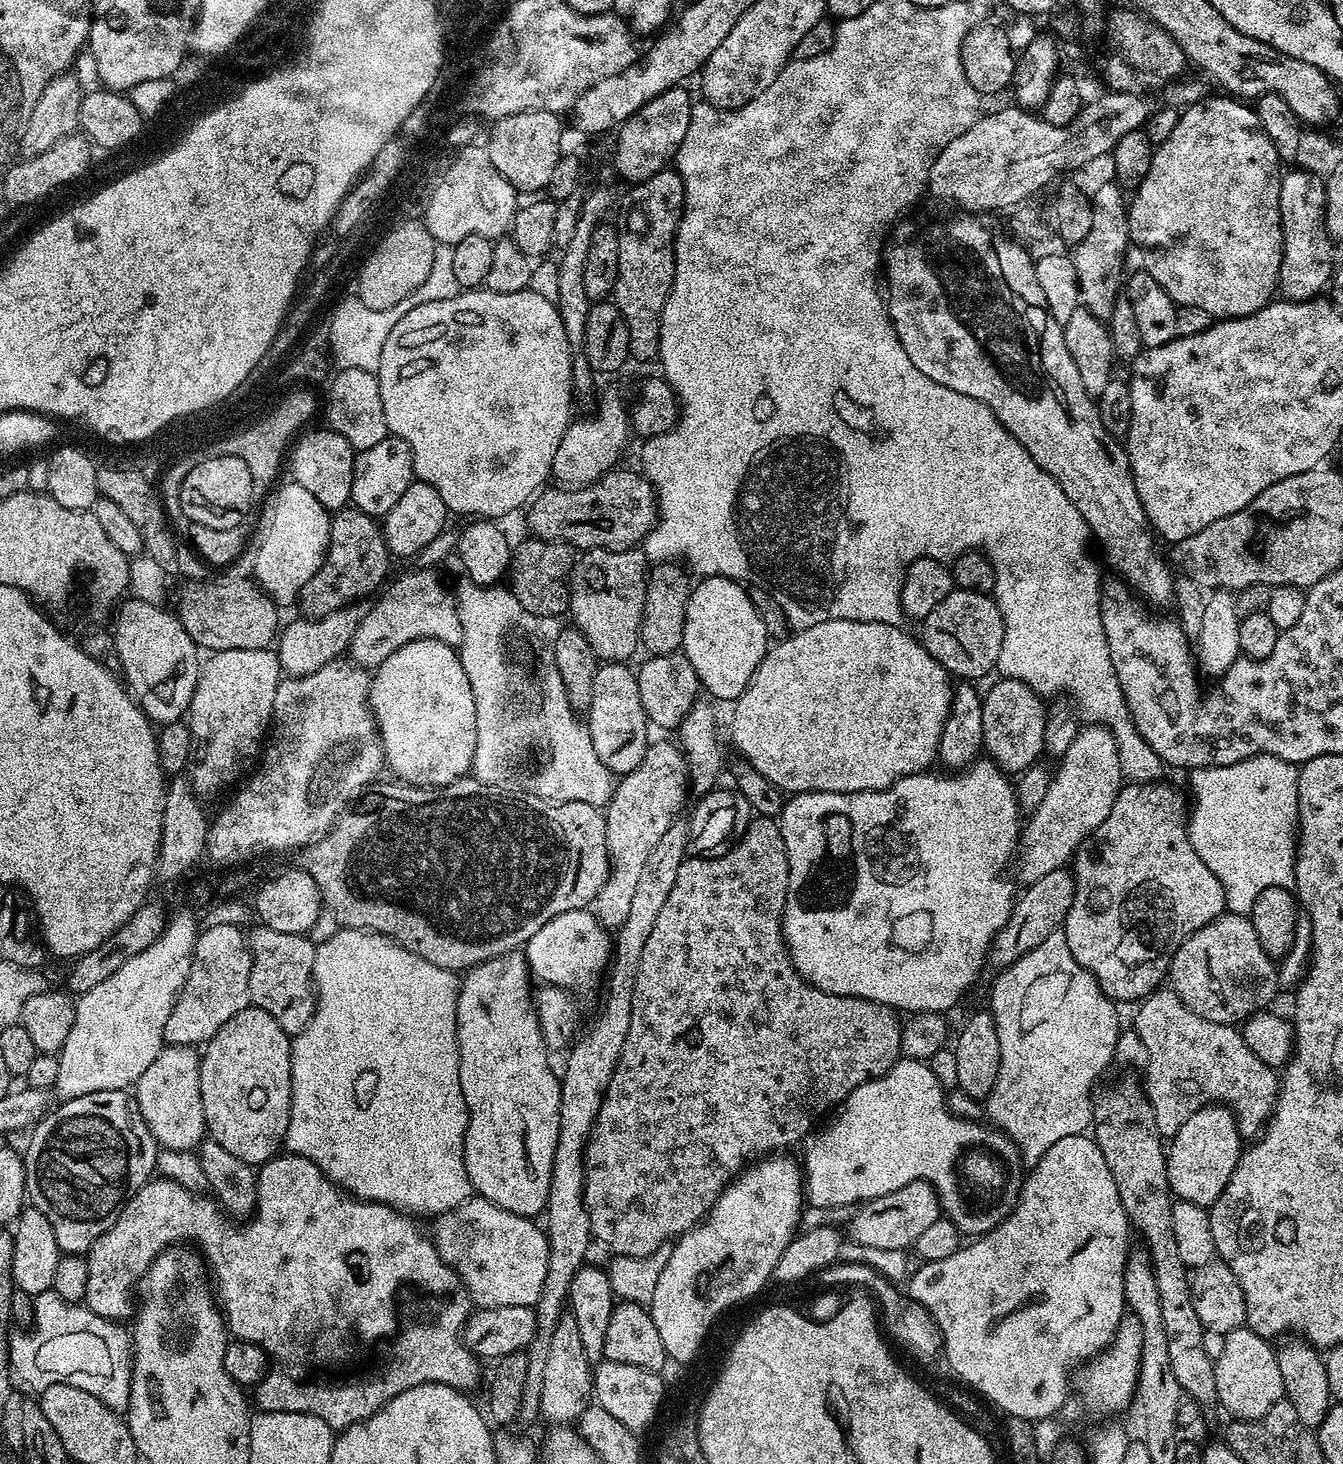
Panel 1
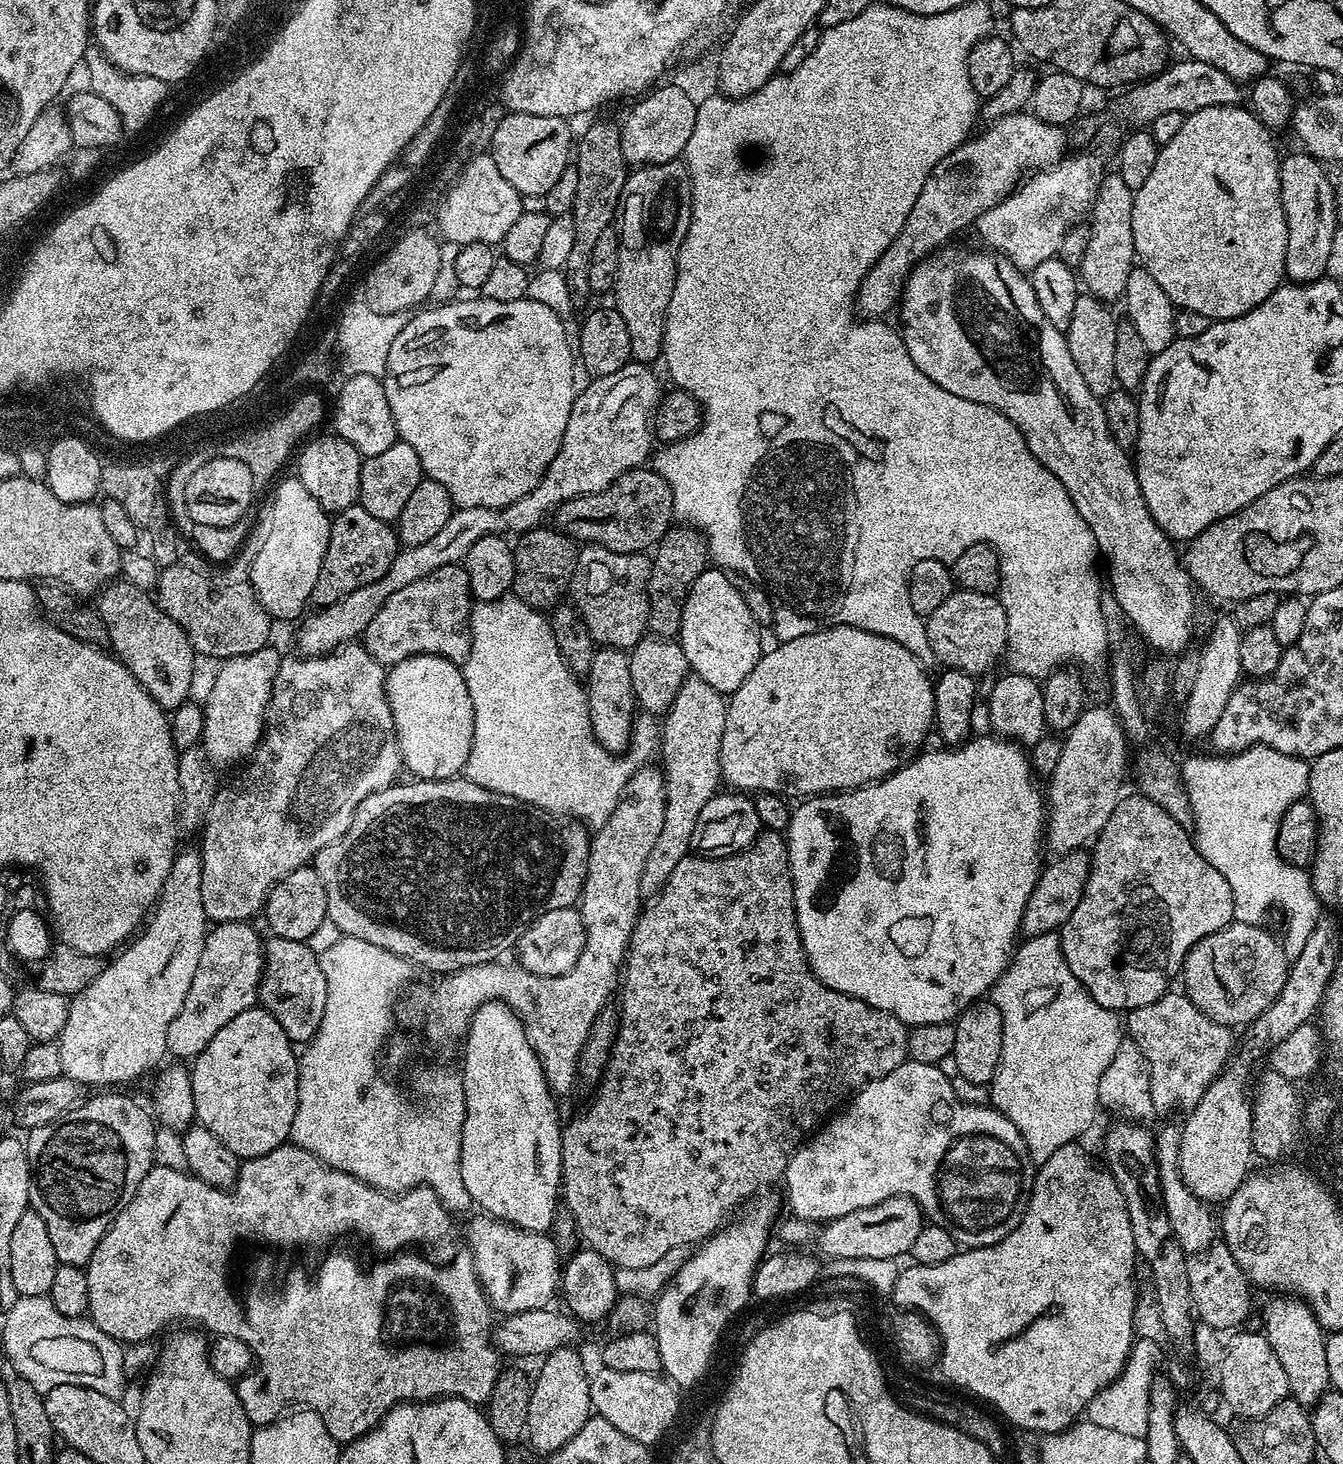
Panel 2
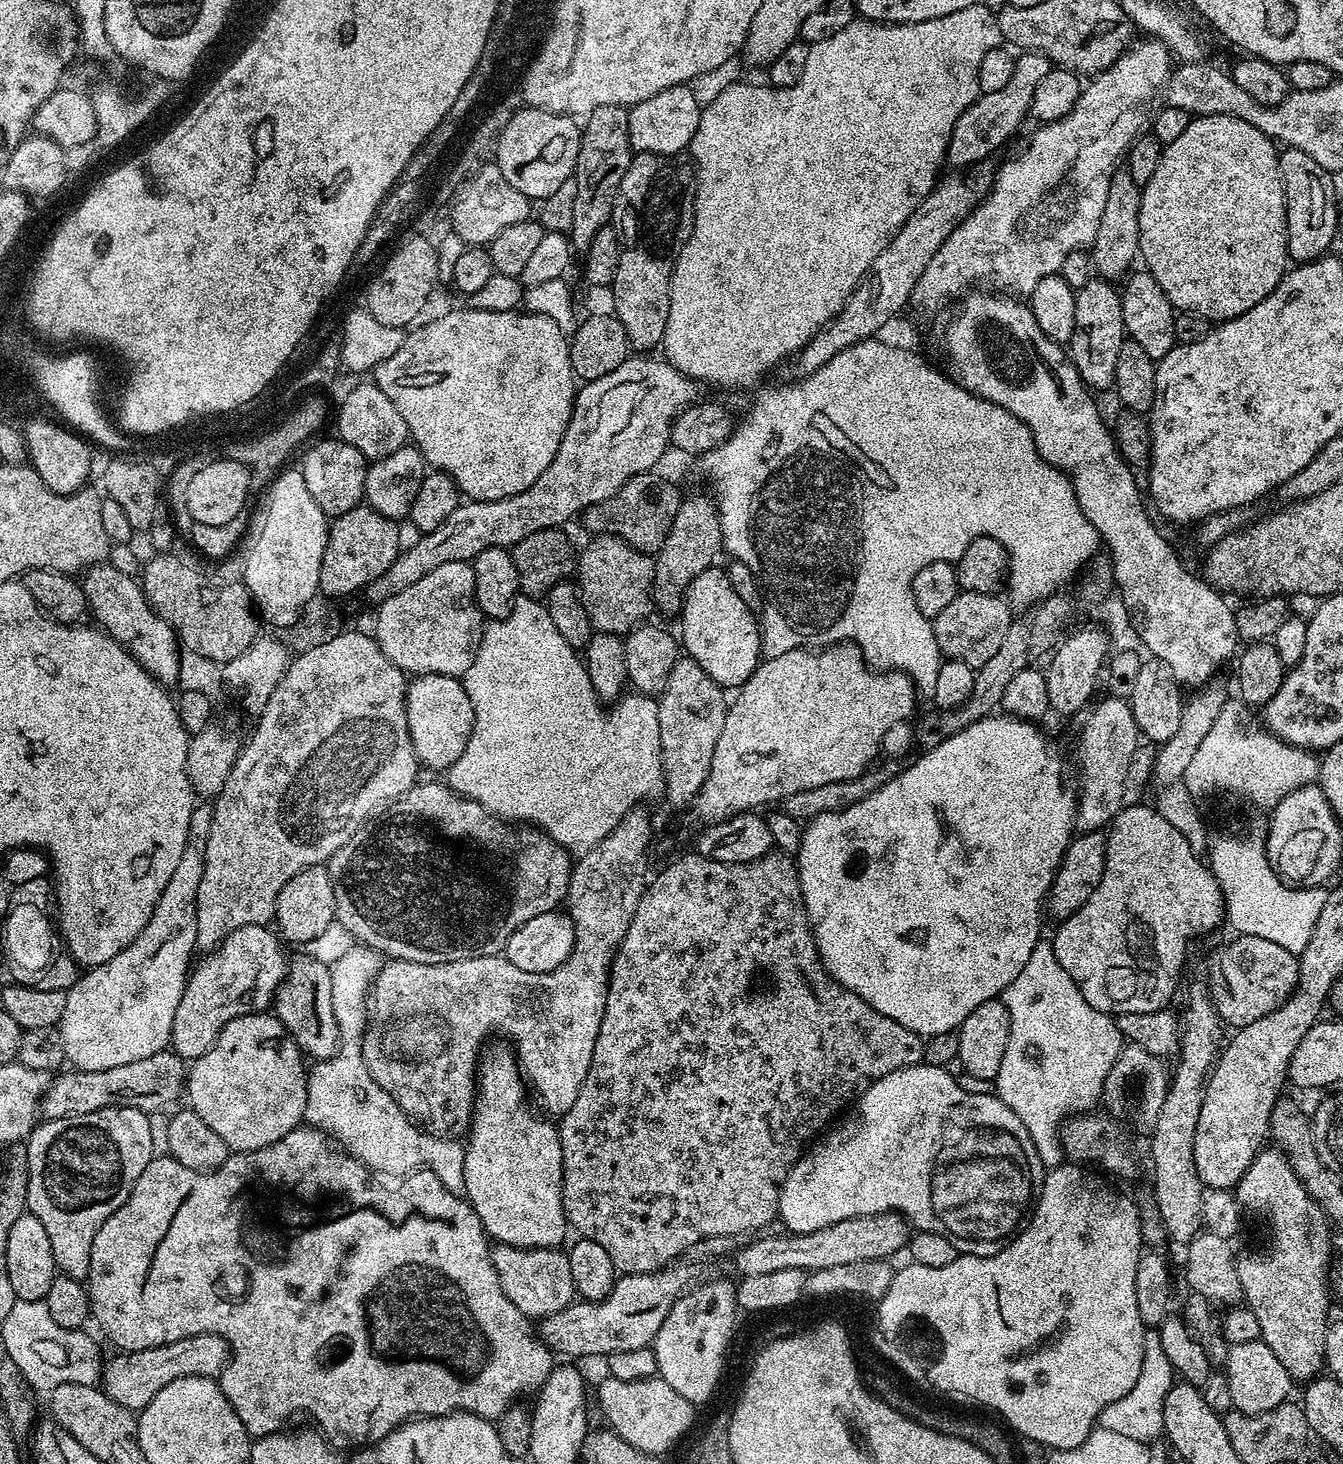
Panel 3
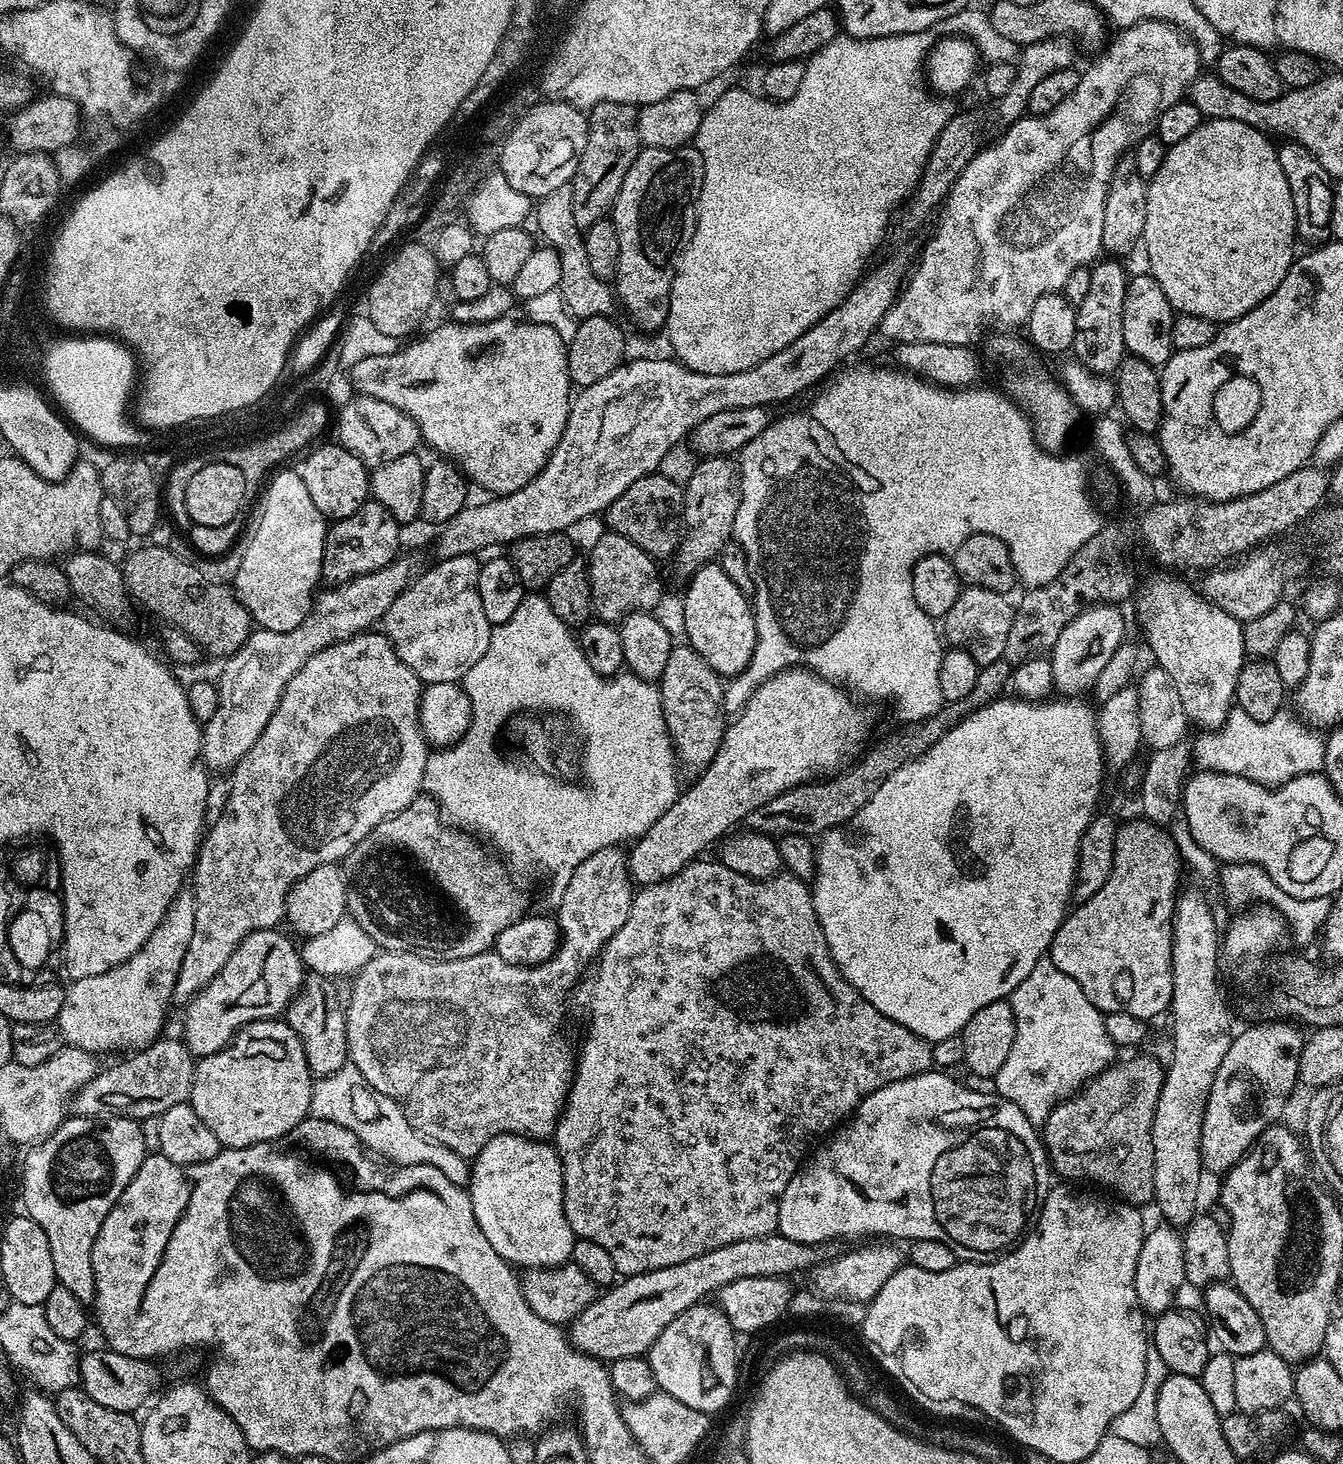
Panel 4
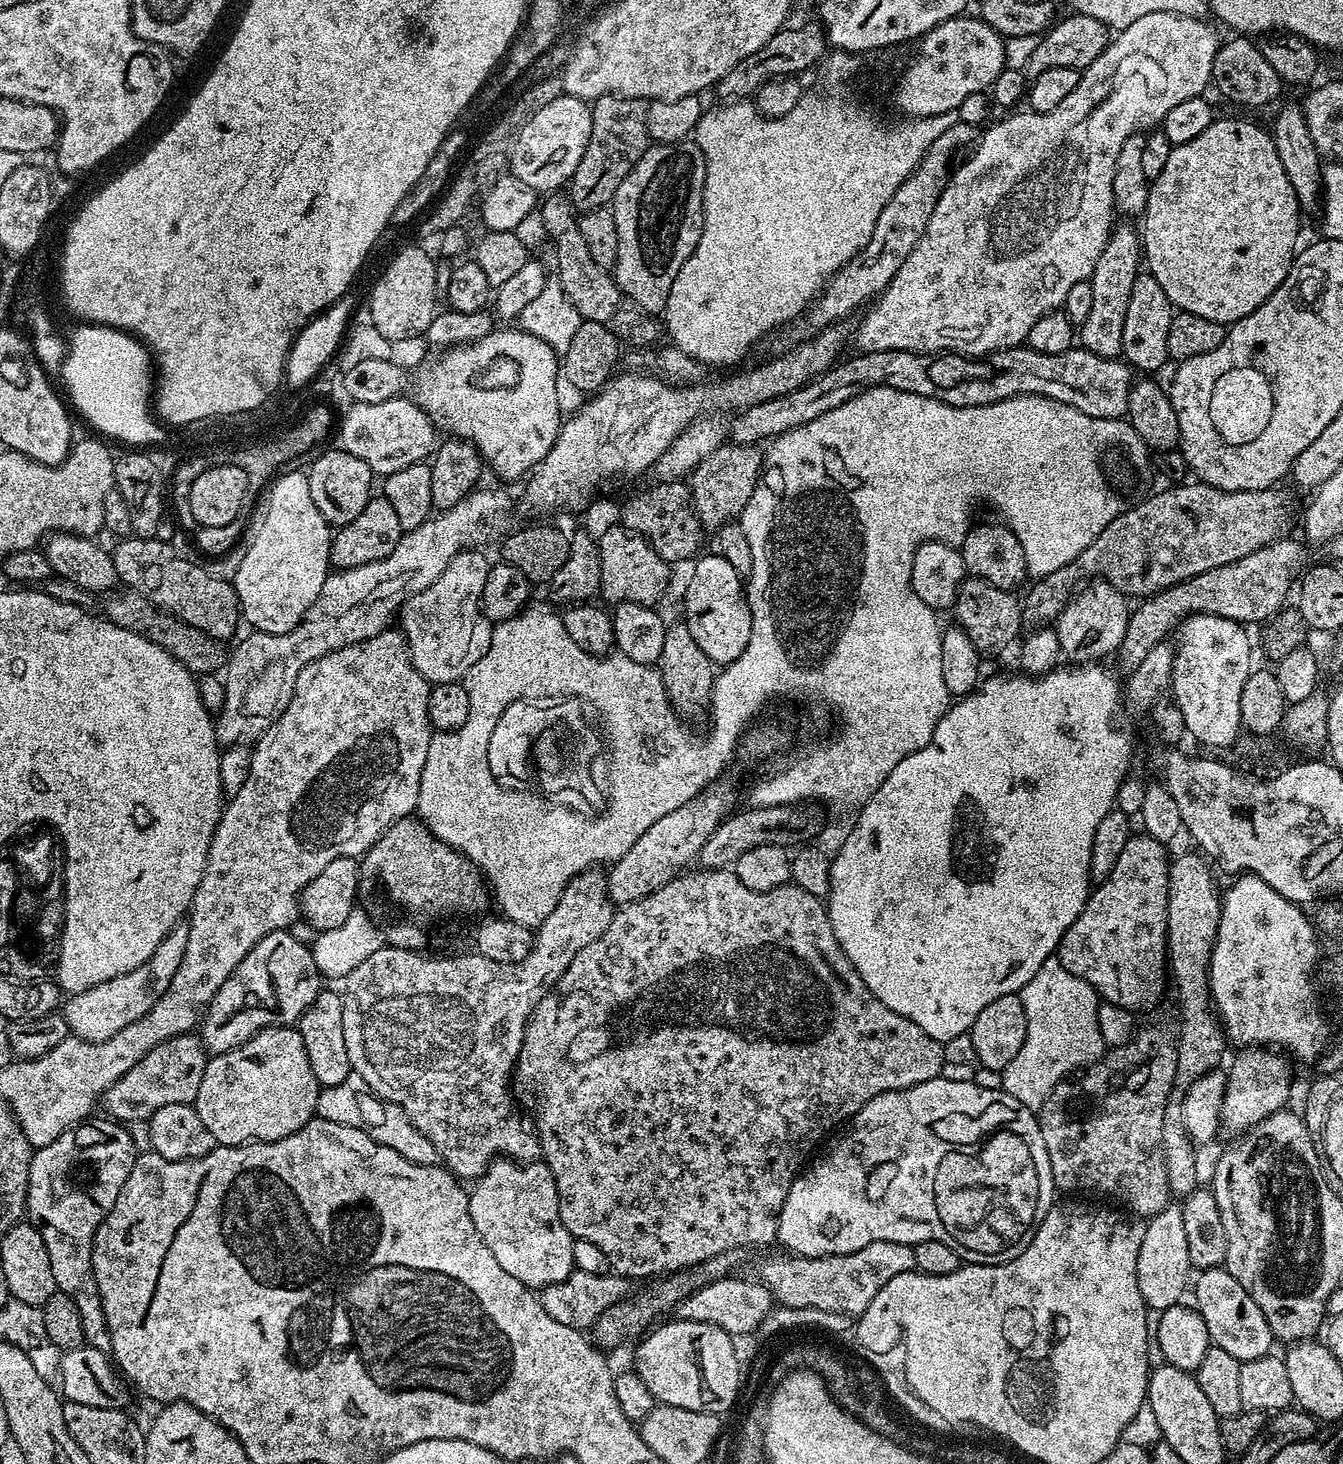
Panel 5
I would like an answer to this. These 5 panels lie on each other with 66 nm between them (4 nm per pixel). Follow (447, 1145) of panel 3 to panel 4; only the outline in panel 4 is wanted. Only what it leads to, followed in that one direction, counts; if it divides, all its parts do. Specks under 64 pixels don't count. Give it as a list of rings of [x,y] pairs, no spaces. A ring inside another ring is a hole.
[[[345,1066],[334,1074],[319,1077],[312,1086],[310,1106],[311,1115],[315,1119],[346,1126],[346,1130],[350,1130],[364,1143],[369,1153],[377,1157],[385,1156],[380,1158],[393,1160],[393,1165],[429,1164],[442,1170],[442,1174],[446,1174],[450,1182],[461,1186],[467,1185],[470,1179],[470,1164],[467,1159],[416,1132],[404,1116],[404,1111],[390,1098],[386,1098],[386,1094],[370,1087],[357,1068]]]

